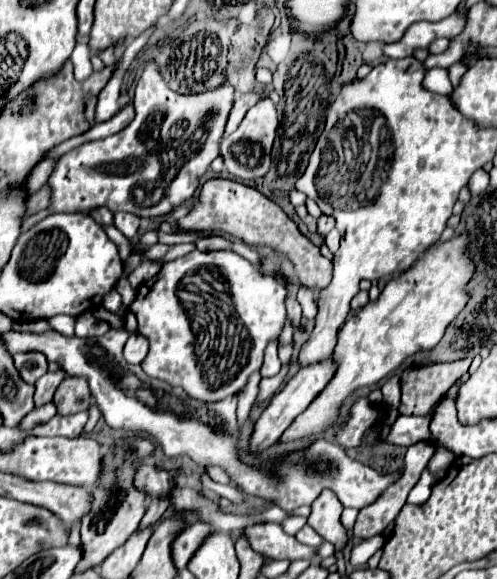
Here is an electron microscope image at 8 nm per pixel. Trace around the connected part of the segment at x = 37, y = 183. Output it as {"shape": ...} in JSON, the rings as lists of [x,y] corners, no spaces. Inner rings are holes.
{"shape":[[[56,156],[56,158],[46,158],[46,160],[42,160],[42,162],[30,172],[30,176],[28,176],[28,180],[26,180],[26,192],[28,192],[28,194],[36,192],[42,184],[48,182],[48,178],[50,178],[50,174],[52,174],[52,168],[56,166],[56,160],[58,160],[58,158],[60,158],[60,156]]]}

